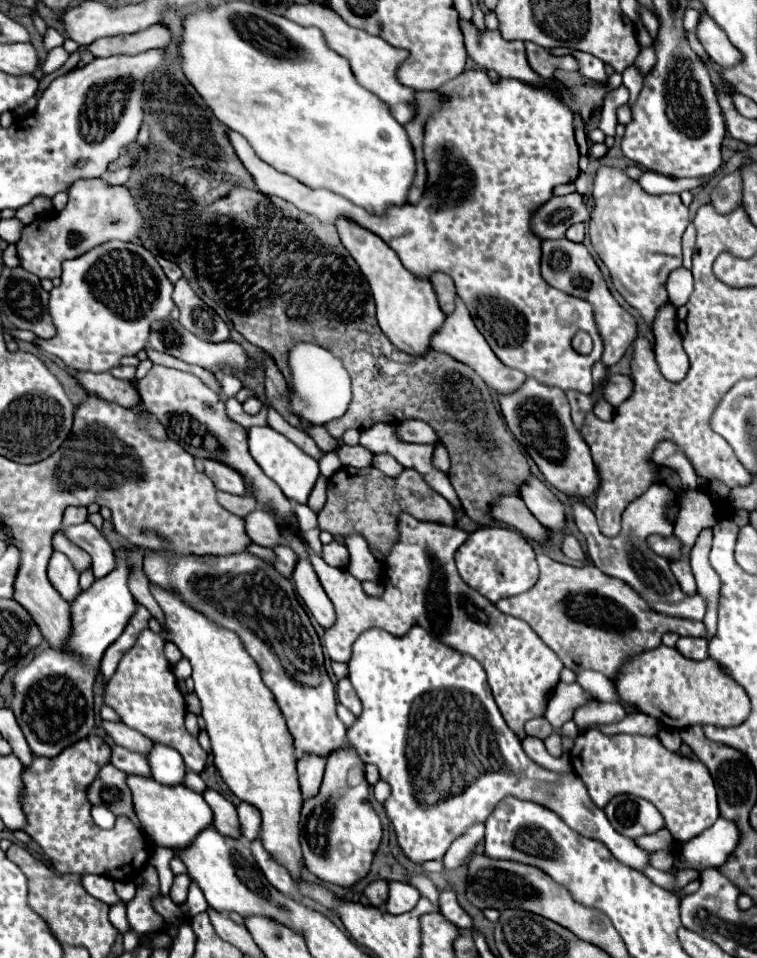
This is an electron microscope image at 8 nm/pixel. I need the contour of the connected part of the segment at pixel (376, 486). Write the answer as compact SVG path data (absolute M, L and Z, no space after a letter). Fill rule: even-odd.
M342 467L330 477L328 499L318 513L318 527L332 535L360 533L370 547L376 547L382 555L388 555L390 545L396 541L396 517L400 511L410 513L416 519L436 521L444 525L454 525L454 507L436 493L420 473L404 469L398 477L388 477L376 467L352 469Z

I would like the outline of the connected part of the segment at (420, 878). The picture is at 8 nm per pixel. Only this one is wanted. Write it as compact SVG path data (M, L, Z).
M412 875L410 877L410 883L424 895L424 897L428 897L434 905L436 905L436 909L438 909L438 913L440 913L440 905L438 905L438 891L436 891L436 887L432 885L432 881L426 877L426 875Z

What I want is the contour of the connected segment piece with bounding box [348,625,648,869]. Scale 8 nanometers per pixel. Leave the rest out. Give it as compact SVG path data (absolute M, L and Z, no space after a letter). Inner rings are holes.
M414 625L402 639L396 639L394 635L388 635L380 629L366 631L354 643L352 661L348 663L348 667L348 677L352 685L356 685L356 695L362 703L362 715L348 729L348 741L356 747L358 757L364 763L376 765L380 769L380 777L390 783L392 793L384 801L384 809L394 825L398 845L410 861L422 863L430 859L442 859L450 843L458 835L462 835L466 827L478 821L484 823L492 809L504 797L512 795L548 807L576 833L604 843L620 863L632 869L648 865L648 853L636 847L632 839L612 829L604 811L598 809L592 799L588 799L588 791L586 787L582 787L582 779L576 773L552 773L536 765L524 753L520 739L512 733L498 711L498 705L486 681L484 667L474 657L446 647L444 643L432 639L426 629ZM366 673L370 673L374 681L380 679L382 683L364 681L362 675ZM418 697L420 715L410 715L410 709L418 701Z

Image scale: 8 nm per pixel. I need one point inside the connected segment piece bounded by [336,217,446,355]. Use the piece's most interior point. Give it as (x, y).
(407, 309)

